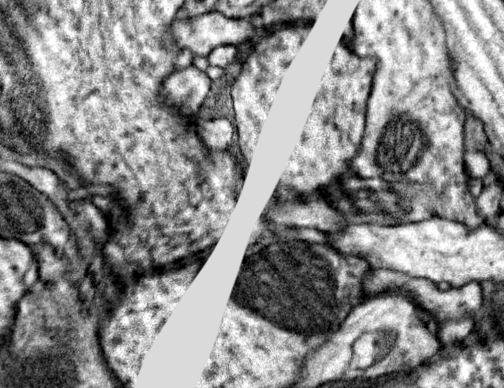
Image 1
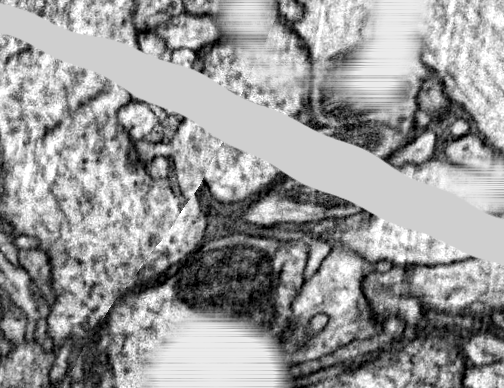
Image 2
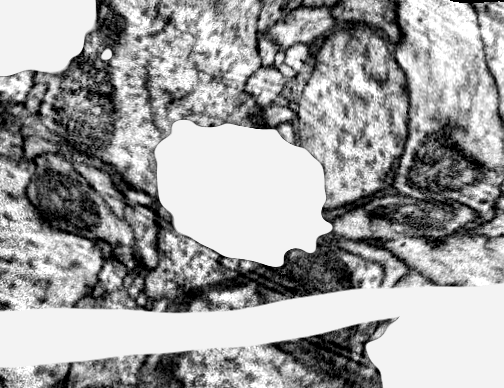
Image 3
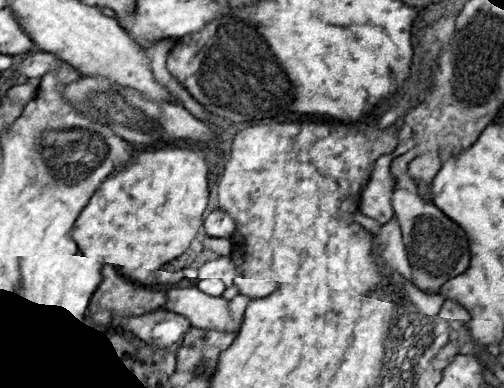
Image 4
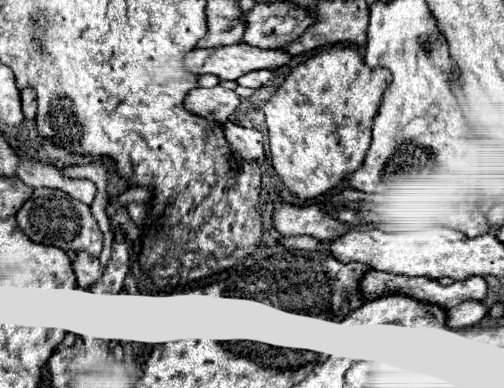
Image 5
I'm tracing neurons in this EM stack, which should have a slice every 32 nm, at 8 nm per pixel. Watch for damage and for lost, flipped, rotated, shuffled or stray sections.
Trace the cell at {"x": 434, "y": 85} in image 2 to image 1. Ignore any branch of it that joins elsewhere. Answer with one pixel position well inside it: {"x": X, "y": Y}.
{"x": 475, "y": 140}

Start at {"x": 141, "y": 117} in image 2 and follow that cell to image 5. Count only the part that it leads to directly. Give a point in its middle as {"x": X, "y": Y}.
{"x": 213, "y": 103}

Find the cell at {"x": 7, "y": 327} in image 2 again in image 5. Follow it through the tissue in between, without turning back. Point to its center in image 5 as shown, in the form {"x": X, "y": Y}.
{"x": 88, "y": 270}

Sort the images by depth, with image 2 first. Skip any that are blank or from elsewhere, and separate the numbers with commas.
2, 3, 4, 1, 5

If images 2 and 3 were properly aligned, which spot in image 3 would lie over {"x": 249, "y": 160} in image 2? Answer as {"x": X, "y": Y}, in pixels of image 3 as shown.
{"x": 353, "y": 172}

